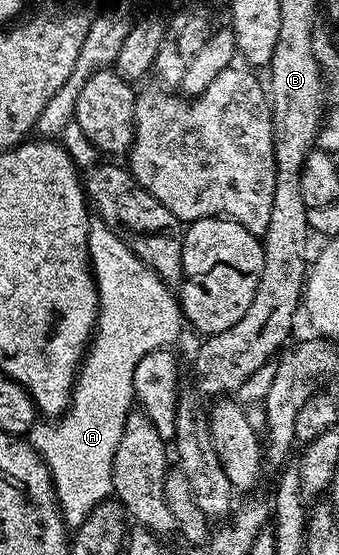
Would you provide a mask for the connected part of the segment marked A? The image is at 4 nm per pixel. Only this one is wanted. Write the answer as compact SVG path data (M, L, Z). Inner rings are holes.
M98 218L93 219L88 225L88 258L92 270L92 276L96 279L96 293L100 299L100 309L96 311L96 327L93 331L91 341L81 359L80 367L76 374L76 383L72 386L72 399L68 401L68 409L59 418L53 419L51 422L37 422L32 425L32 429L26 434L26 439L36 453L44 459L44 465L50 470L52 475L52 485L56 491L56 502L63 515L64 523L69 529L75 530L80 523L84 521L90 514L90 510L94 510L94 506L98 506L102 501L109 499L113 495L112 490L112 467L114 466L114 450L118 448L118 438L122 438L122 426L126 426L126 418L128 413L134 408L134 370L138 366L138 362L142 362L142 358L146 358L146 354L151 352L159 352L167 349L170 344L174 343L180 336L180 327L185 327L186 321L180 310L180 301L174 295L173 289L161 280L158 274L154 274L154 270L150 270L145 266L135 254L126 246L126 242L122 242L122 238L118 238L118 234L114 234L114 230L110 230L110 226L106 226Z

